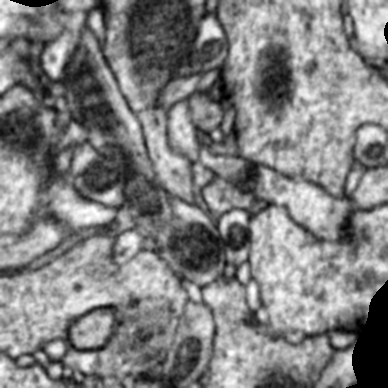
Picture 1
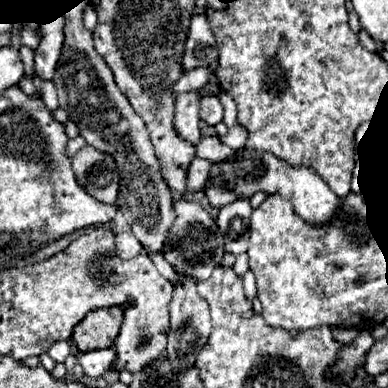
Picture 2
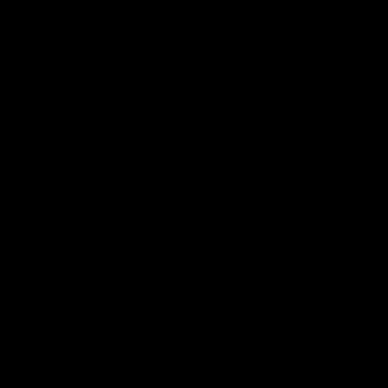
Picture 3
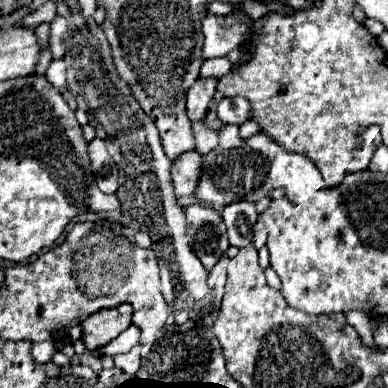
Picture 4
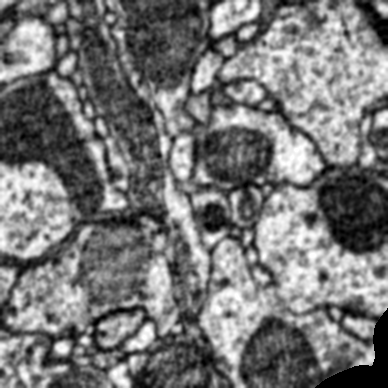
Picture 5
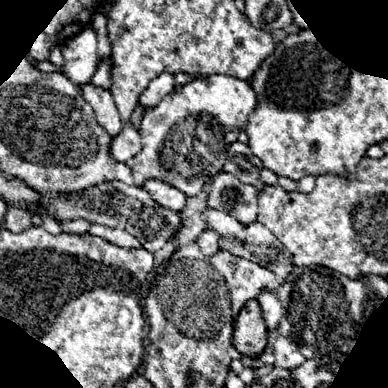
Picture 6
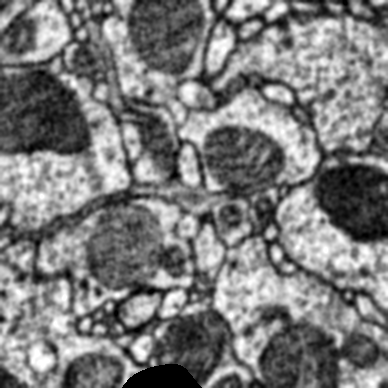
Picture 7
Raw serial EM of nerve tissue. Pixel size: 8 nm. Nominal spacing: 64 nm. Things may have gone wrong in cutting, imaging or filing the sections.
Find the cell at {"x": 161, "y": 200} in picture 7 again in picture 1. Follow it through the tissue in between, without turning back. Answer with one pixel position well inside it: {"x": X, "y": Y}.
{"x": 16, "y": 312}

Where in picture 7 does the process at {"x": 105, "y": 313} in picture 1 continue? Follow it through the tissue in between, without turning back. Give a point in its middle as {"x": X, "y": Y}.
{"x": 135, "y": 313}

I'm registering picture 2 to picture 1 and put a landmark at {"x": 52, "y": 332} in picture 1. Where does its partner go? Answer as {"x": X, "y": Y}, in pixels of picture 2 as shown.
{"x": 55, "y": 331}

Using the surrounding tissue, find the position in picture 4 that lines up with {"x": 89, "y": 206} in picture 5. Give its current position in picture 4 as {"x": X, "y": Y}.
{"x": 77, "y": 206}

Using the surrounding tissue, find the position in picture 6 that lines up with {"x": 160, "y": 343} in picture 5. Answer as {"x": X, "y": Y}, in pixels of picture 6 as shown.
{"x": 287, "y": 305}

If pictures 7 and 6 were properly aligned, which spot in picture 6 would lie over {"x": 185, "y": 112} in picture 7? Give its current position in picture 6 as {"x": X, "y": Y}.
{"x": 121, "y": 172}

